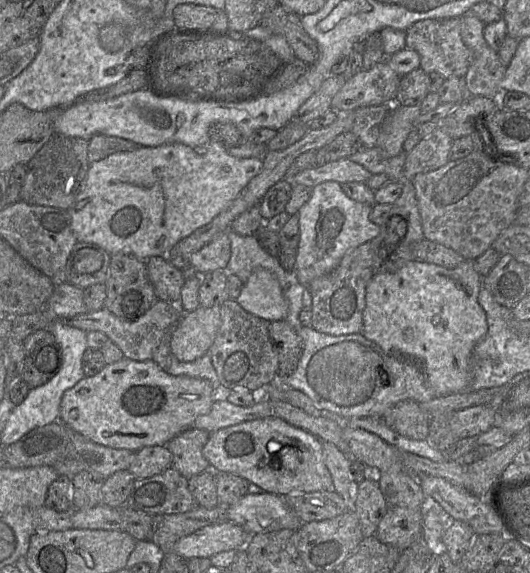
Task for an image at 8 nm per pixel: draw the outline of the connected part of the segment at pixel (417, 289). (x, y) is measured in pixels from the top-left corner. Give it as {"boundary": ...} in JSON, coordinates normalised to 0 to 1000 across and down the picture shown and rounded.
{"boundary":[[[877,454],[858,468],[840,468],[828,462],[792,455],[770,455],[753,471],[742,476],[709,476],[696,490],[691,503],[691,534],[685,543],[685,586],[715,602],[723,613],[745,625],[781,637],[798,654],[806,674],[819,684],[823,695],[864,686],[885,684],[891,663],[887,625],[896,602],[908,595],[921,578],[917,548],[902,529],[902,513],[911,485],[894,466],[894,454]]]}

